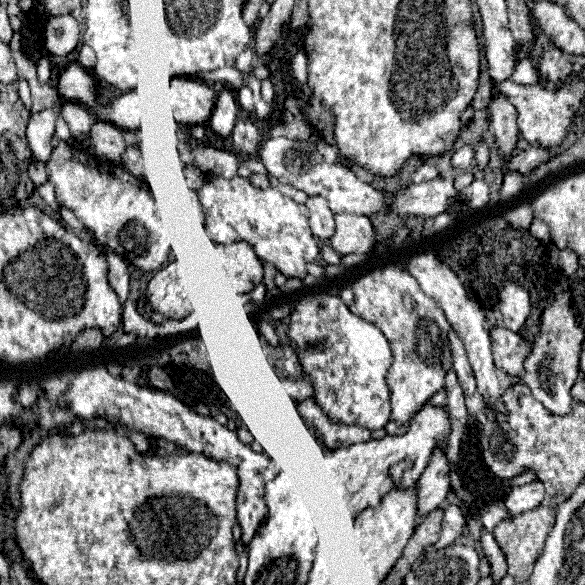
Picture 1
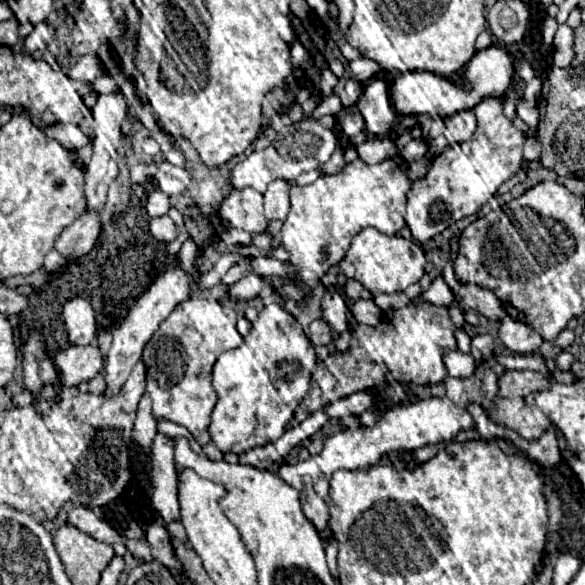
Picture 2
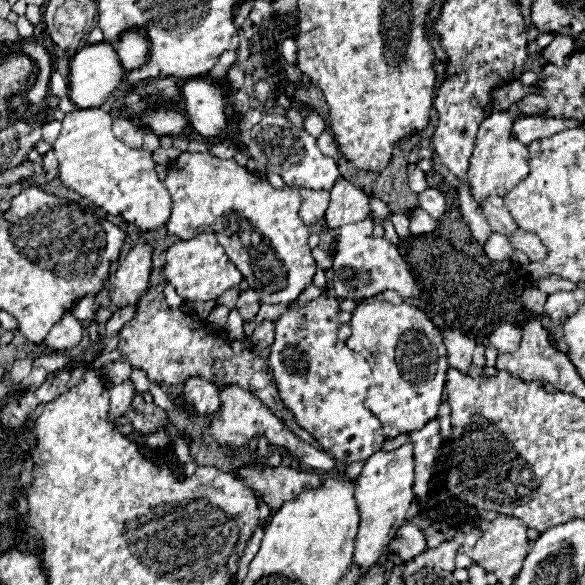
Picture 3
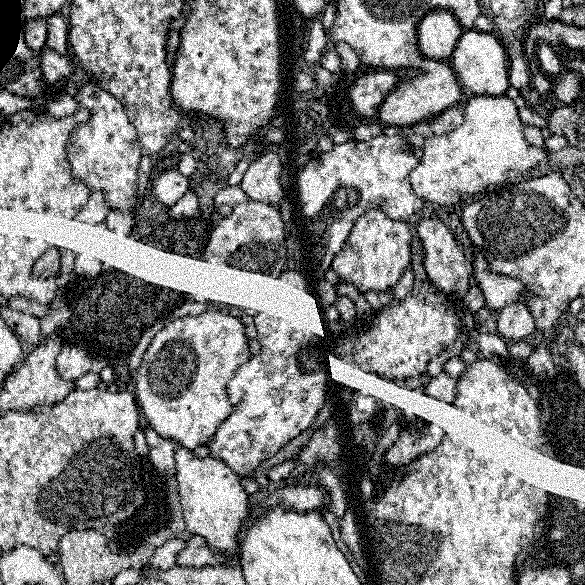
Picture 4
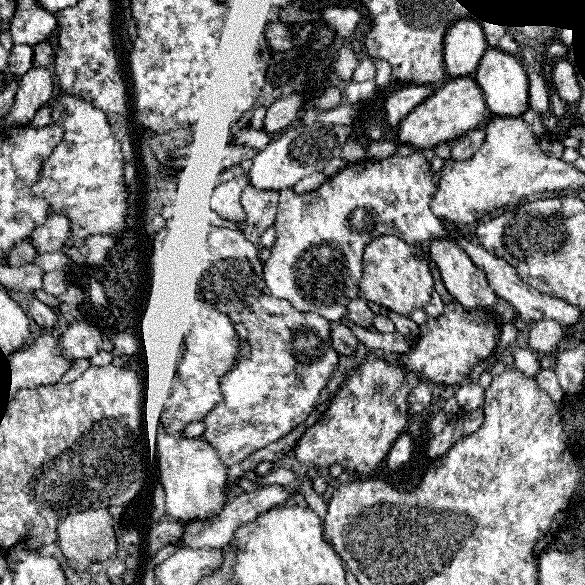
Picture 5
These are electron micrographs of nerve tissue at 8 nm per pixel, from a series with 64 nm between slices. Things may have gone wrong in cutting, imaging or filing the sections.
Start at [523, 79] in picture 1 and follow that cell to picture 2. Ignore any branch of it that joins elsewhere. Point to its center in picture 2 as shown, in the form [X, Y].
[89, 69]

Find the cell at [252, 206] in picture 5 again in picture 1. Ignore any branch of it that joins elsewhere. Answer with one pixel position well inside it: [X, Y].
[321, 220]

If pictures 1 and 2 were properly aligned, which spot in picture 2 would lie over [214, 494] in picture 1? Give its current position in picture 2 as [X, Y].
[355, 503]

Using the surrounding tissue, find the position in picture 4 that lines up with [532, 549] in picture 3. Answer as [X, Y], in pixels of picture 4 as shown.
[56, 565]

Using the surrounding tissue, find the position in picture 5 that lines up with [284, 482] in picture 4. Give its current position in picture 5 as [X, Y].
[272, 475]

